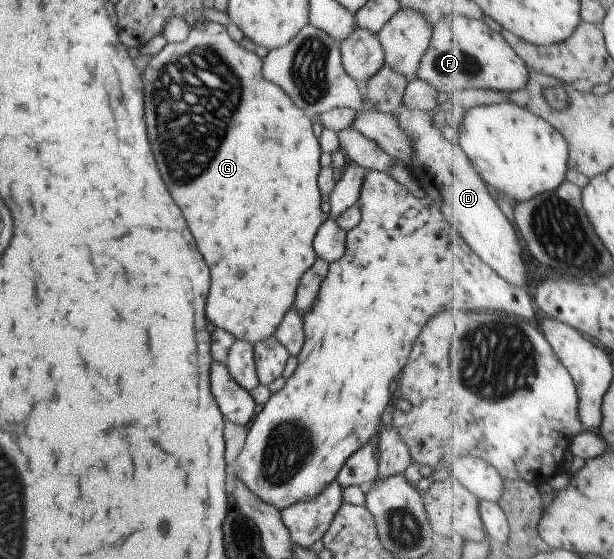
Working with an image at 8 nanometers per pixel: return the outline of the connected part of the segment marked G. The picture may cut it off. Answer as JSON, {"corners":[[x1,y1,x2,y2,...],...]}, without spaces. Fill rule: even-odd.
{"corners":[[196,19,192,27,187,27,187,37,180,42,167,42,155,55,143,71,145,79,145,123,147,123,147,135,149,143,157,161,157,169,161,173,161,179,165,181,165,187,169,189,175,205,181,209,183,219,197,243,197,249,207,263,211,271,211,287,205,303,205,315,207,321,219,329,229,331,234,339,241,339,253,344,273,336,273,331,281,323,285,311,292,307,293,291,299,283,301,273,309,269,317,257,311,249,311,239,315,231,326,215,319,209,320,191,317,191,317,173,319,173,319,148,318,139,313,135,312,120,308,118,299,107,291,103,291,99,277,89,273,83,265,81,261,75,261,60,254,52,246,51,238,42,234,42,226,31,226,26,219,23]]}

